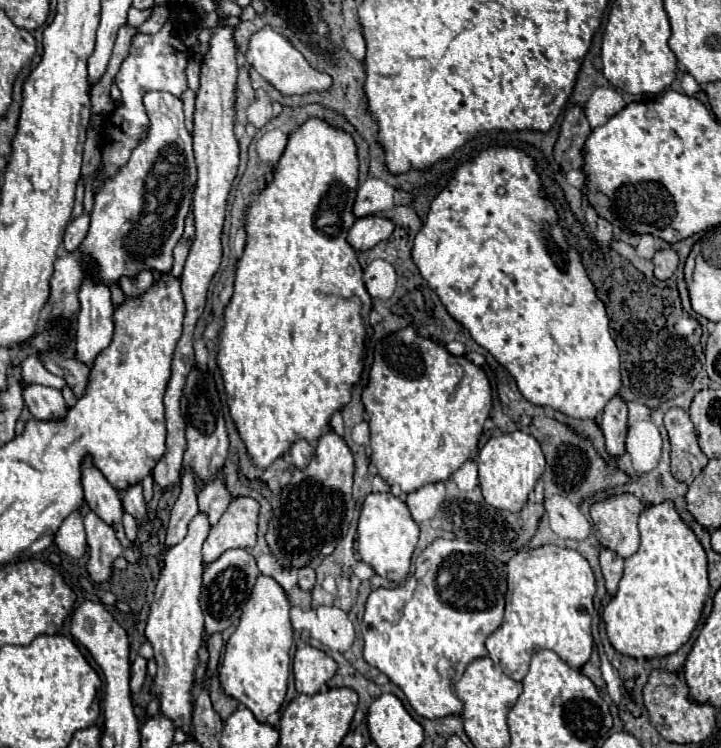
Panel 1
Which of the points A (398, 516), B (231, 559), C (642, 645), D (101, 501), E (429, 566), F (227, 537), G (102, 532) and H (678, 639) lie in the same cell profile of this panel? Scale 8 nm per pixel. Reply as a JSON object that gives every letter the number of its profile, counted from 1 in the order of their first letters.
{"A":1,"B":2,"C":3,"D":4,"E":5,"F":6,"G":7,"H":3}

